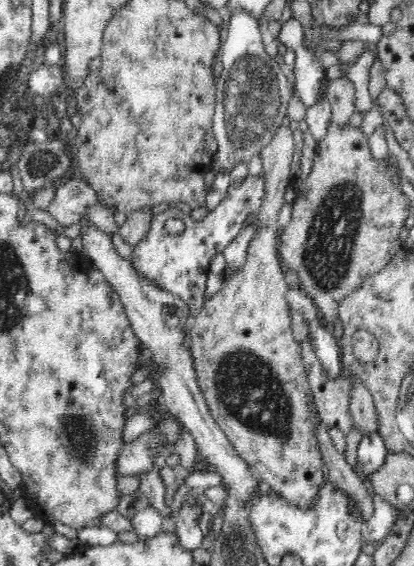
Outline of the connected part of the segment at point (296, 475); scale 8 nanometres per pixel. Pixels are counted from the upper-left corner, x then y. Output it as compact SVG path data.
M282 125L271 140L259 151L263 168L265 194L257 209L256 224L248 246L246 263L237 273L224 281L216 295L206 298L200 313L193 317L188 330L189 349L205 401L216 423L226 434L238 456L274 491L279 491L292 504L308 505L318 485L326 479L326 469L315 436L315 423L320 420L316 408L311 405L311 389L297 344L292 336L290 305L286 292L289 288L280 269L278 253L278 215L285 211L284 193L289 187L290 163L294 153L292 129Z

